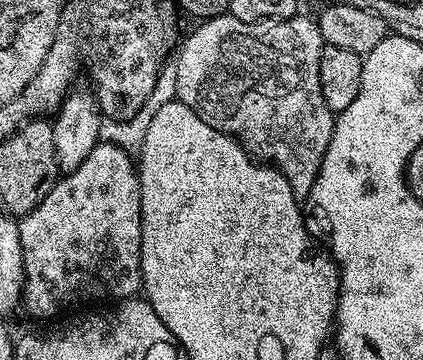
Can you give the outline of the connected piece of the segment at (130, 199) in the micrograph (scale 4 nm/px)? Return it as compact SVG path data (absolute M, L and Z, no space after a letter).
M98 142L94 146L94 150L90 150L90 154L86 154L86 158L80 166L74 171L61 175L55 186L50 190L50 194L46 194L46 198L42 198L42 202L38 202L38 206L34 206L34 210L30 210L24 216L19 217L21 236L21 252L24 259L24 282L22 295L22 308L29 312L32 316L41 316L42 319L48 320L51 316L56 316L59 312L64 312L67 308L72 308L75 304L92 304L95 300L112 300L108 302L119 302L122 300L133 299L141 291L140 282L140 173L137 165L130 157L129 151L119 148L113 144L105 144Z

